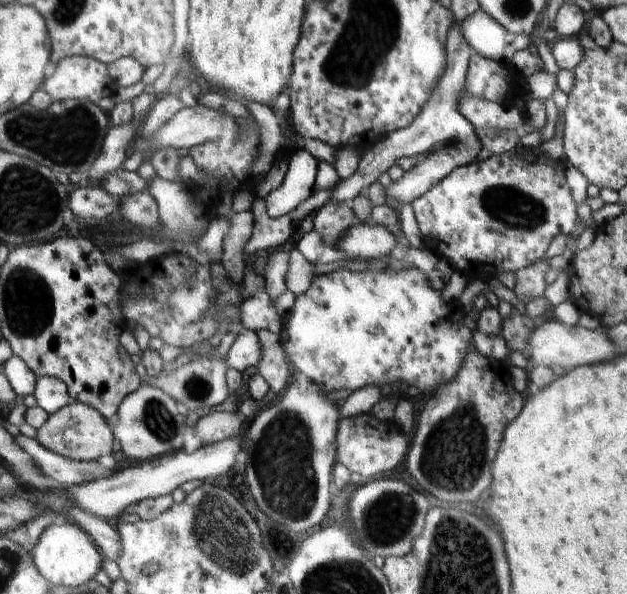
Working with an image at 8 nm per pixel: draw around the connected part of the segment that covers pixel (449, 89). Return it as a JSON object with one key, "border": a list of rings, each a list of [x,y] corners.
{"border":[[[455,19],[452,29],[447,34],[446,68],[437,82],[436,88],[431,92],[430,98],[424,103],[422,110],[416,118],[403,129],[395,130],[386,135],[371,151],[365,151],[359,160],[358,170],[348,179],[338,181],[331,191],[329,201],[335,205],[343,205],[354,200],[364,193],[371,183],[377,181],[380,175],[395,165],[402,157],[411,156],[418,159],[428,154],[430,149],[446,145],[447,143],[460,143],[472,152],[480,153],[483,149],[473,126],[459,113],[458,101],[461,92],[465,89],[465,78],[469,63],[469,56],[472,53],[468,43],[462,38],[459,31],[461,21]]]}

